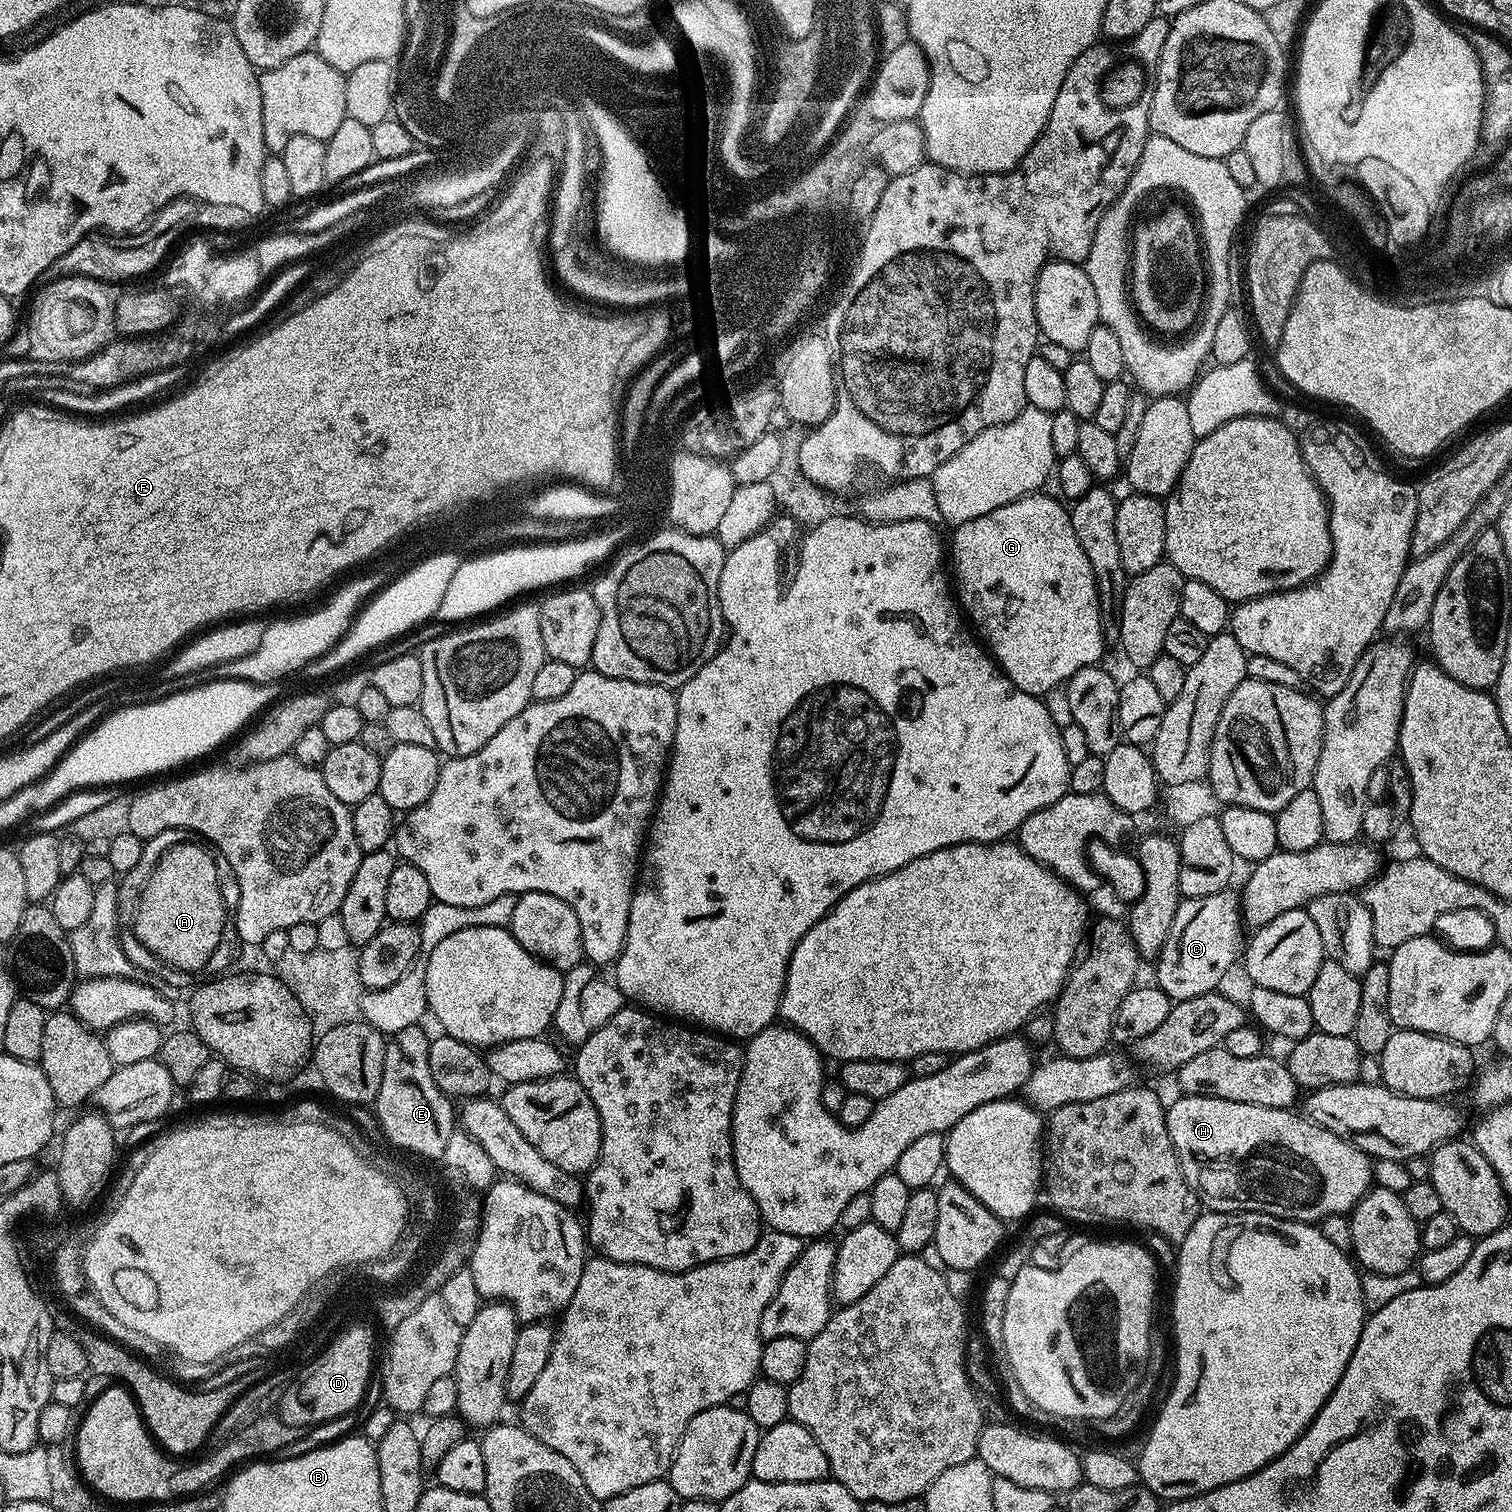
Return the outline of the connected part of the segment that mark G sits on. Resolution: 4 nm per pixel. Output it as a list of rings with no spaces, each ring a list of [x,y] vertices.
[[[1044,495],[1023,496],[1006,506],[998,506],[998,510],[990,510],[990,514],[982,514],[982,518],[974,518],[965,524],[955,525],[953,532],[956,533],[952,536],[952,544],[950,540],[950,568],[954,573],[954,584],[958,589],[958,603],[961,609],[967,613],[970,620],[972,615],[971,623],[973,625],[976,623],[980,627],[987,651],[994,657],[998,667],[1008,675],[1010,682],[1014,682],[1018,690],[1041,698],[1055,688],[1067,685],[1070,677],[1078,670],[1091,664],[1100,664],[1104,656],[1104,620],[1100,617],[1100,592],[1096,589],[1098,574],[1090,566],[1090,558],[1086,558],[1086,550],[1082,550],[1078,542],[1078,534],[1074,534],[1071,511],[1055,495],[1054,497]]]

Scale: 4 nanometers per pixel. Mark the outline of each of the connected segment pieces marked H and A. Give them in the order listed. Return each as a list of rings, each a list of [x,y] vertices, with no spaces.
[[[1177,1095],[1164,1117],[1170,1142],[1182,1174],[1205,1209],[1214,1212],[1261,1212],[1283,1220],[1319,1222],[1328,1216],[1351,1213],[1355,1204],[1373,1187],[1373,1161],[1368,1153],[1318,1126],[1303,1114],[1286,1108],[1267,1108],[1246,1102],[1230,1102],[1213,1096]]]
[[[176,830],[176,840],[164,848],[164,853],[156,852],[156,860],[148,864],[149,873],[144,872],[144,884],[132,896],[132,920],[120,920],[121,928],[133,932],[134,938],[167,967],[193,974],[203,971],[210,962],[228,922],[220,890],[219,863],[195,838],[195,833]]]

